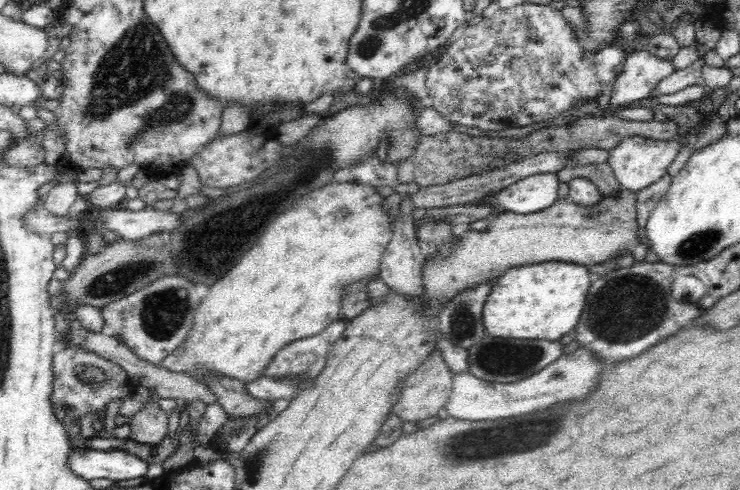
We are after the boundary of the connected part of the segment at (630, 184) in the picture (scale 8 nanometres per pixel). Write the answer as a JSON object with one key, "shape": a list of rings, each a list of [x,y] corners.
{"shape":[[[706,114],[702,117],[702,120],[692,128],[689,128],[684,135],[677,135],[670,140],[655,140],[654,138],[648,138],[643,136],[626,136],[622,138],[614,148],[608,150],[608,158],[606,162],[610,165],[610,169],[614,173],[616,181],[621,186],[628,190],[640,191],[644,187],[657,182],[667,169],[672,164],[675,156],[678,154],[678,150],[682,146],[690,141],[696,141],[698,134],[702,132],[704,128],[712,119],[711,114]]]}

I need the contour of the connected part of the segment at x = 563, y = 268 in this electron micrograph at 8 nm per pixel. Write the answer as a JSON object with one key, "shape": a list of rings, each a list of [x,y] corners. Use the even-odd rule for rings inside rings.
{"shape":[[[542,262],[512,268],[512,272],[492,281],[492,292],[482,310],[484,332],[494,338],[558,340],[578,324],[592,279],[584,266],[568,262]]]}

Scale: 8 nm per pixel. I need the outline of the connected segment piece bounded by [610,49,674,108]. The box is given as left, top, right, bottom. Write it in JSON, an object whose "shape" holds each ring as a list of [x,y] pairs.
{"shape":[[[644,49],[630,53],[617,75],[611,106],[628,106],[632,102],[652,98],[654,89],[674,72],[670,59],[658,59]]]}

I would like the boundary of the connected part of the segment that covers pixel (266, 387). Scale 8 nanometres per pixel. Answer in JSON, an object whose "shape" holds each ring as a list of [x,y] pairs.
{"shape":[[[258,377],[254,380],[244,382],[244,393],[250,395],[252,399],[260,401],[275,402],[276,400],[280,400],[280,398],[289,401],[302,389],[302,385],[298,385],[294,379]]]}

